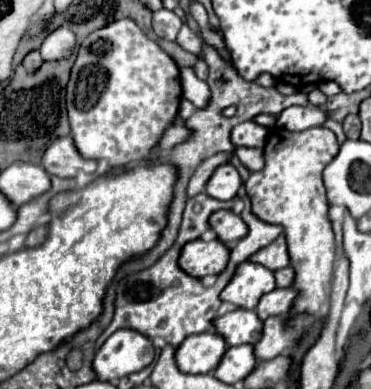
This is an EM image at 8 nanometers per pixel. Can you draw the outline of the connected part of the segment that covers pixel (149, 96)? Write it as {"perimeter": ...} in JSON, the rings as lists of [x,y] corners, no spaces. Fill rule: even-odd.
{"perimeter":[[[121,19],[121,21],[113,21],[103,29],[93,31],[79,47],[77,53],[77,61],[73,65],[71,71],[71,79],[67,83],[67,113],[69,113],[69,123],[71,123],[71,135],[75,141],[75,147],[79,149],[79,153],[87,159],[95,159],[95,161],[109,161],[111,167],[127,167],[131,163],[139,163],[143,159],[147,159],[151,155],[151,149],[155,147],[155,143],[161,139],[161,133],[167,129],[167,125],[175,119],[177,111],[179,111],[179,101],[181,101],[181,81],[179,81],[179,69],[175,65],[175,61],[151,39],[145,37],[145,33],[137,27],[135,21],[131,19]]]}

